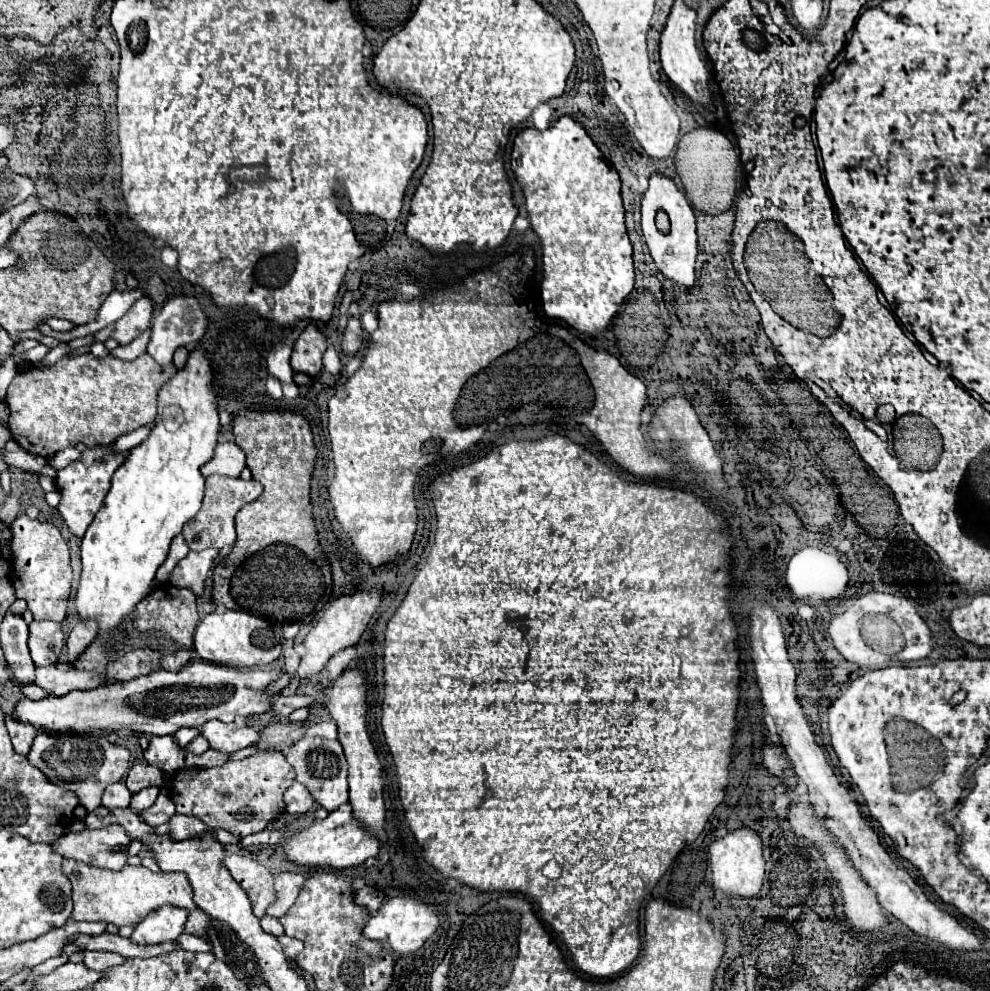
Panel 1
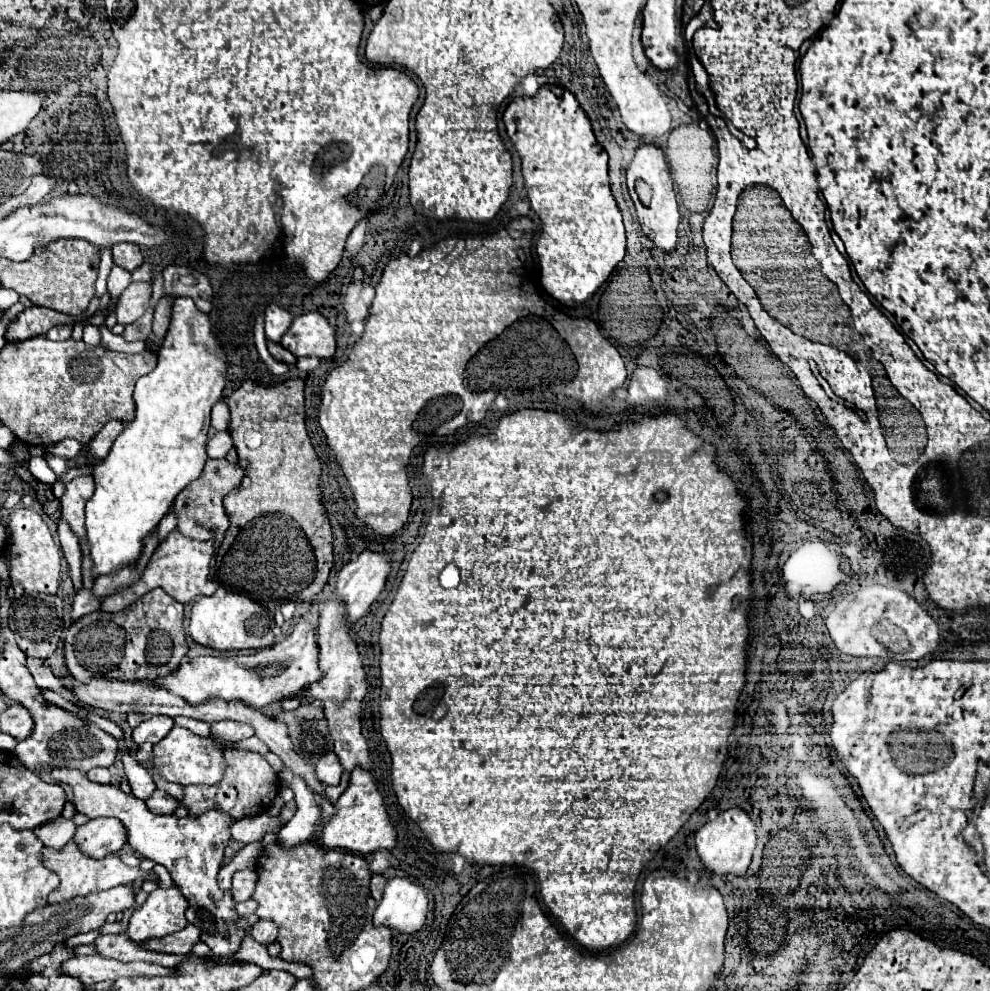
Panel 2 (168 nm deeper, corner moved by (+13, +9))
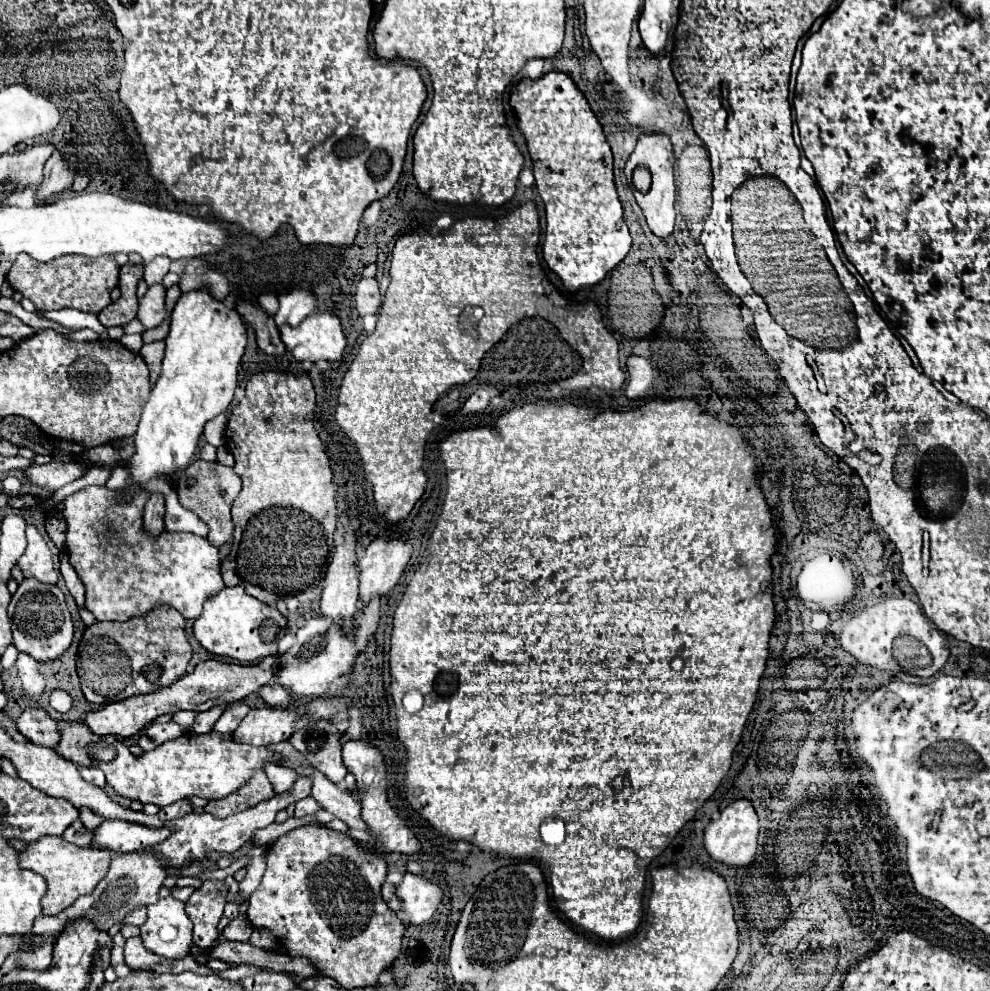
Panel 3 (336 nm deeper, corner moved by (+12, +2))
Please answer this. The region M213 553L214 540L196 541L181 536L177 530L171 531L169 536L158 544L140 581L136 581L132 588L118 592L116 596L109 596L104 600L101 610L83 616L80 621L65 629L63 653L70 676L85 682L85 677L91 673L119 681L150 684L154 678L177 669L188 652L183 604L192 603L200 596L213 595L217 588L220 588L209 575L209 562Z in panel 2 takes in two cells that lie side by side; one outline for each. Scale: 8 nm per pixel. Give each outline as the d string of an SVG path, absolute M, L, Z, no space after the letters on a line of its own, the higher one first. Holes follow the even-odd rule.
M177 530L171 531L169 536L158 544L149 564L145 567L144 574L141 575L140 581L136 581L132 588L118 592L116 596L109 596L108 599L104 600L100 611L107 613L121 611L125 606L135 602L145 592L156 588L163 589L165 593L182 604L192 603L200 596L213 595L217 588L220 588L220 585L209 575L209 562L214 555L213 553L214 540L196 541L196 539L181 536L181 533L178 533Z
M156 588L145 592L121 611L97 611L65 629L64 662L70 676L85 682L91 673L126 682L150 684L154 678L177 669L188 652L184 605Z

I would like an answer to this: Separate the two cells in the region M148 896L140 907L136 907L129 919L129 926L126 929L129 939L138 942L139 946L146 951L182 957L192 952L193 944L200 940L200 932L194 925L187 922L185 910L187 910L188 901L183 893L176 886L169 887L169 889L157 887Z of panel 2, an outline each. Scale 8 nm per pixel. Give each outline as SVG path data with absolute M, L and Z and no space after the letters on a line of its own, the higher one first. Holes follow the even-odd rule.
M157 887L147 900L136 907L129 919L126 933L133 942L165 937L187 926L185 910L188 901L178 887Z
M187 924L180 931L170 933L170 935L165 935L165 937L146 939L146 941L138 942L138 944L146 951L175 954L183 957L185 954L192 952L193 944L199 940L199 930L194 925Z

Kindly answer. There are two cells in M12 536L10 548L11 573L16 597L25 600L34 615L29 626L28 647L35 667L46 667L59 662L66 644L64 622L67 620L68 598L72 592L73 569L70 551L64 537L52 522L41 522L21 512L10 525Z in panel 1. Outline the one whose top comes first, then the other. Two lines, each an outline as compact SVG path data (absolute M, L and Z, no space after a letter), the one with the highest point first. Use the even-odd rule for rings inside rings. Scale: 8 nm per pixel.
M21 512L10 525L11 573L16 597L25 600L34 620L64 623L67 620L68 598L72 592L73 569L70 551L64 537L52 522L41 522Z
M33 620L29 626L28 647L35 667L46 667L59 662L59 656L66 644L64 623L50 620Z

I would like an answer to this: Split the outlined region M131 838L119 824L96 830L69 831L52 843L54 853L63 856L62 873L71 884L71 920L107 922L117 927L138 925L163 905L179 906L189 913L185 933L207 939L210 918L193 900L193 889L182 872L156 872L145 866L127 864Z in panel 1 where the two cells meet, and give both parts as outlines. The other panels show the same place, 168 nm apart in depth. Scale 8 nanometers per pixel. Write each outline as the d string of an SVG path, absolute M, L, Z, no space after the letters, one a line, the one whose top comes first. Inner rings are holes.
M119 824L96 830L69 831L52 843L54 853L63 859L79 860L90 866L120 871L127 866L131 838Z
M63 859L62 873L71 884L73 910L71 920L88 922L107 922L117 927L138 925L154 910L163 905L179 906L189 913L185 933L207 939L210 918L204 914L193 900L193 889L186 874L182 872L156 872L145 866L127 864L120 871L111 871L90 866L79 860Z

